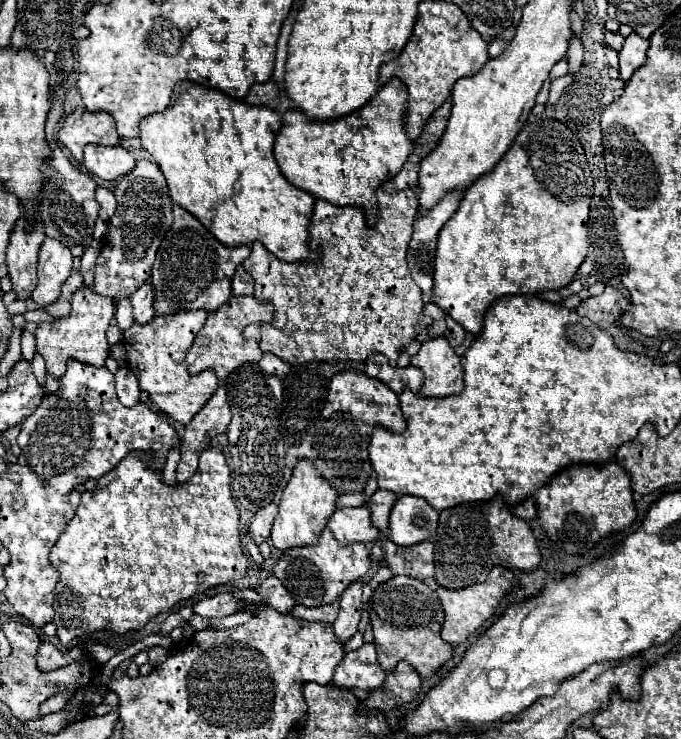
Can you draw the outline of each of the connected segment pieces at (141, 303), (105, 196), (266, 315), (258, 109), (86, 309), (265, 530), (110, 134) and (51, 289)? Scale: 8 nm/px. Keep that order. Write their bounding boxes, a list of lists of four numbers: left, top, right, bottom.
[[131,281,155,323],[97,187,117,221],[187,295,273,379],[139,83,319,261],[35,285,115,379],[251,503,277,543],[57,107,119,161],[31,237,73,307]]

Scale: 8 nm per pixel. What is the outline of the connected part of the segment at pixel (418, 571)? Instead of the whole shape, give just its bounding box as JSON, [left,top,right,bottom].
[385,541,435,579]

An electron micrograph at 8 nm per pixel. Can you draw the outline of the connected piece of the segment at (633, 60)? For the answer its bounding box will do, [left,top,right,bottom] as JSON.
[619,33,649,81]

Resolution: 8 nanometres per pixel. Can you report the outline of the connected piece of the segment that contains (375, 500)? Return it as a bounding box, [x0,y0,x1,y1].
[367,489,397,533]

